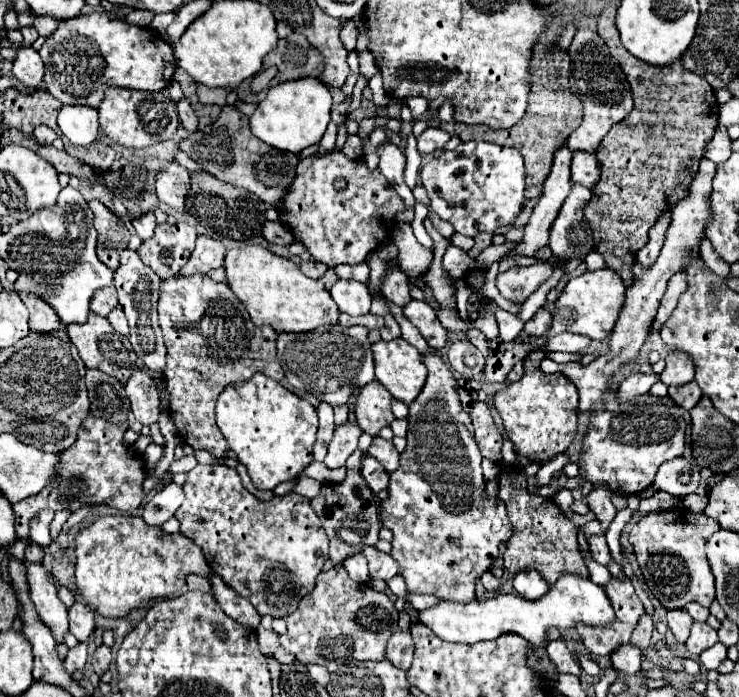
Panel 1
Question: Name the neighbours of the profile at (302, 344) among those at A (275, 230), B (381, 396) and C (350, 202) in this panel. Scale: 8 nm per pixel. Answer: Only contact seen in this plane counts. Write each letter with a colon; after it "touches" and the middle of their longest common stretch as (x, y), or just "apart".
A: apart
B: touches (360, 387)
C: apart

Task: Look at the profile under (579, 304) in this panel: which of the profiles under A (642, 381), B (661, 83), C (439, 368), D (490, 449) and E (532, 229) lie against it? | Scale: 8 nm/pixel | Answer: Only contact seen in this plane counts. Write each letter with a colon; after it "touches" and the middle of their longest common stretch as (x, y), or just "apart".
A: apart
B: touches (617, 274)
C: apart
D: apart
E: apart

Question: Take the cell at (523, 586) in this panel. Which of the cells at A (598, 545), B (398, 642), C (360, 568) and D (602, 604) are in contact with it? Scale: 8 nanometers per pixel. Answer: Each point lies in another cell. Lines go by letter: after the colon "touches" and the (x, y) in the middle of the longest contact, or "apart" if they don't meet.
A: apart
B: apart
C: apart
D: touches (535, 599)

